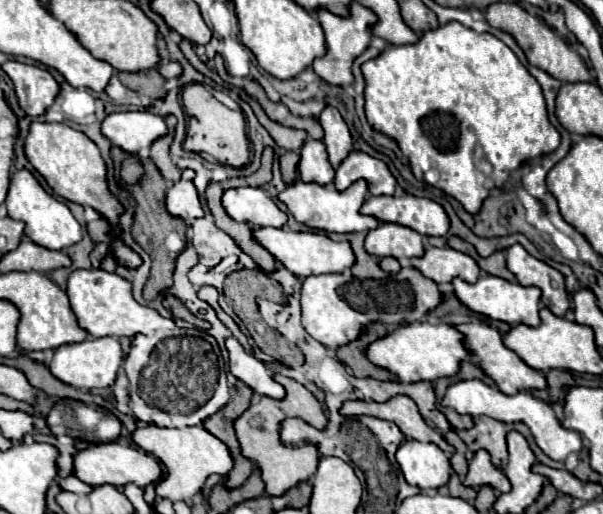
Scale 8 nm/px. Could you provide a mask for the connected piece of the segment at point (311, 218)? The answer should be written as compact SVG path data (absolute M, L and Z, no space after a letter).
M297 179L291 183L285 191L279 193L279 201L287 205L287 209L293 213L293 217L311 227L311 229L321 229L321 231L335 231L335 233L351 233L351 231L371 231L379 225L375 217L361 215L361 205L367 197L367 183L363 179L355 181L349 189L337 191L335 187L323 187L317 183L305 183Z

